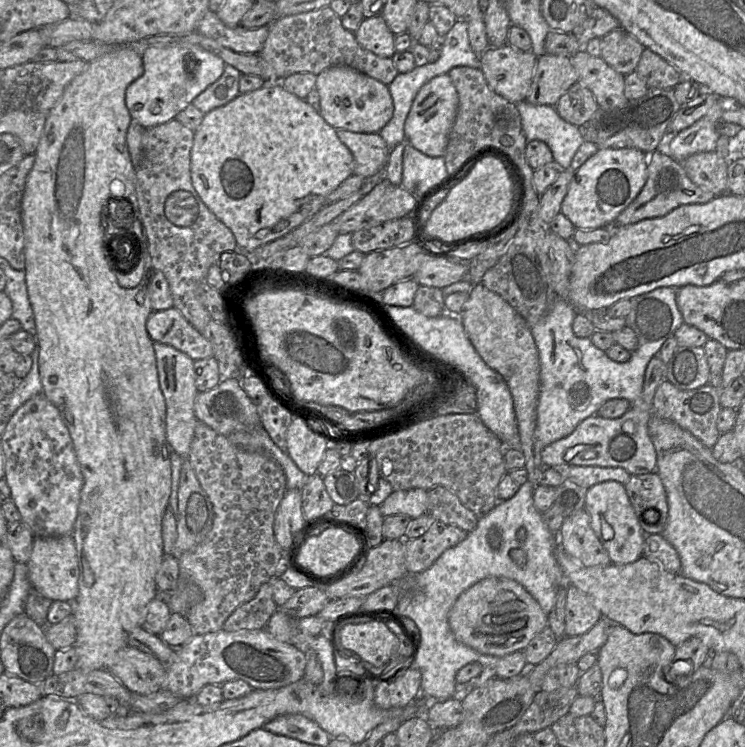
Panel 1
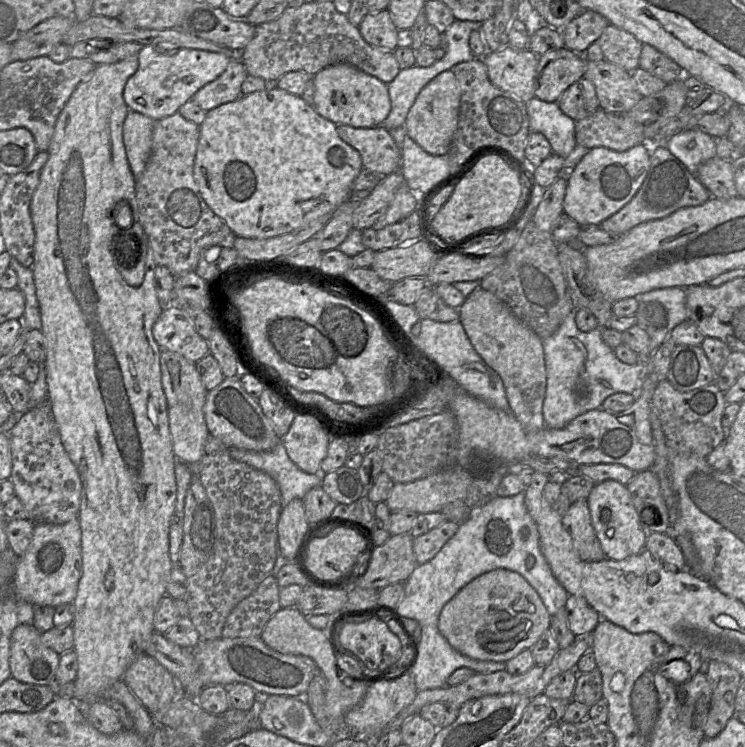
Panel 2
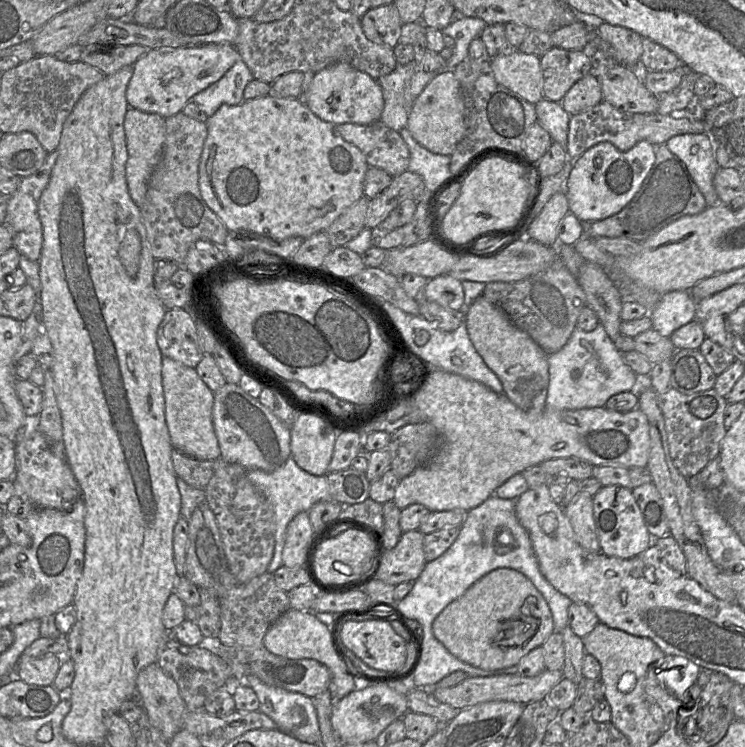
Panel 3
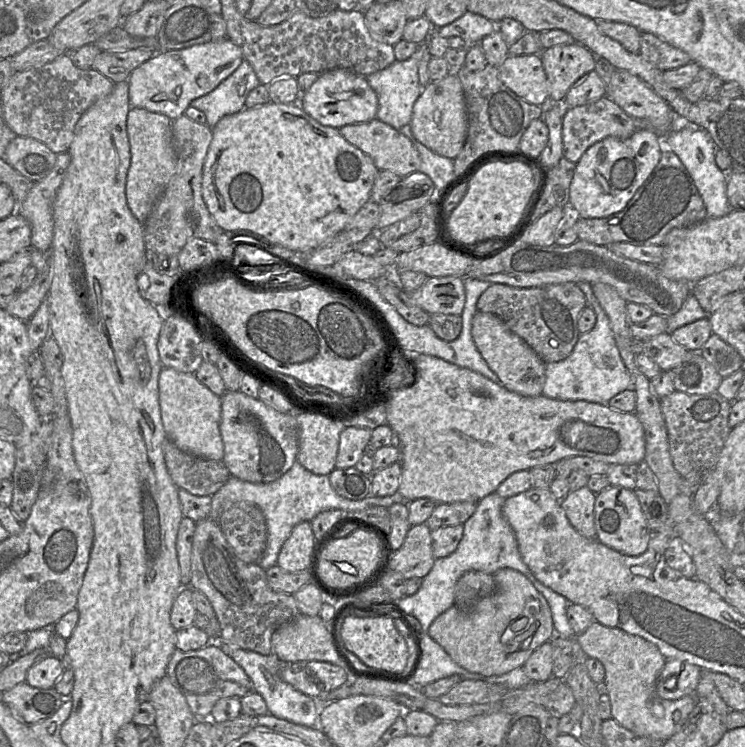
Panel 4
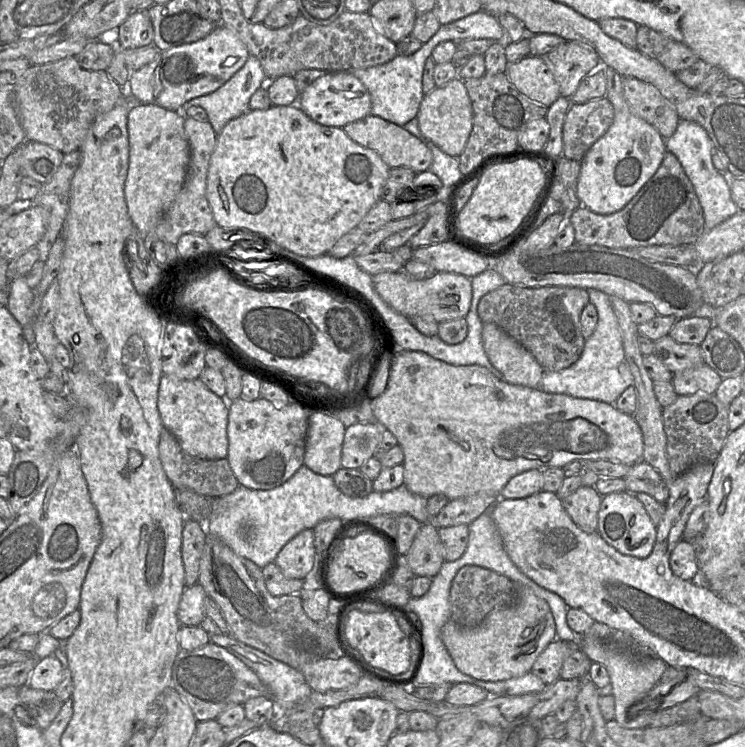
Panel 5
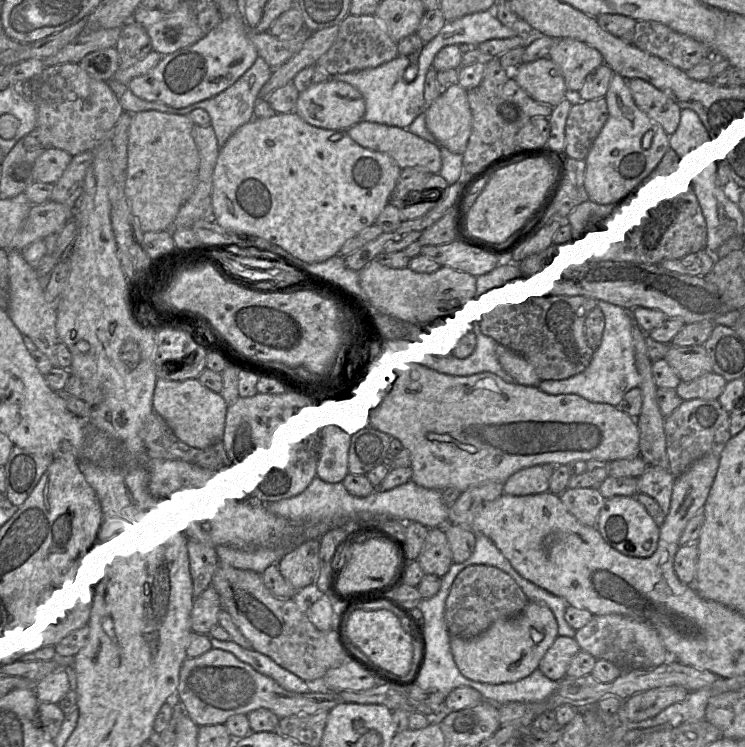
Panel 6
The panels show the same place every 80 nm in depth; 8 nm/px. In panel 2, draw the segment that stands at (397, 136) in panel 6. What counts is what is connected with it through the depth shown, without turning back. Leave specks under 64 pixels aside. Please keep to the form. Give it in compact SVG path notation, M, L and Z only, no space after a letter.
M337 125L337 133L344 142L359 152L363 168L382 175L401 169L401 150L382 125L373 128Z

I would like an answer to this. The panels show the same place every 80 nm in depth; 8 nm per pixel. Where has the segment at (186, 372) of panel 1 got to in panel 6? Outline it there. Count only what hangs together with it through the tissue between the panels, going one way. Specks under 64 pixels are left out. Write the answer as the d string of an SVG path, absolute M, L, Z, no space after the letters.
M158 379L153 409L166 421L175 436L189 447L203 450L222 443L228 406L221 396L206 388L198 379L184 382Z

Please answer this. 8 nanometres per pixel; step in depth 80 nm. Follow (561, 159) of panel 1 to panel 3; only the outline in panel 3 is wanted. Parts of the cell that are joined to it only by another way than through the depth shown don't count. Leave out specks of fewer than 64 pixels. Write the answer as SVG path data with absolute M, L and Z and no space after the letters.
M542 99L535 104L537 122L550 134L552 141L560 144L565 150L568 140L568 129L571 115L561 103Z

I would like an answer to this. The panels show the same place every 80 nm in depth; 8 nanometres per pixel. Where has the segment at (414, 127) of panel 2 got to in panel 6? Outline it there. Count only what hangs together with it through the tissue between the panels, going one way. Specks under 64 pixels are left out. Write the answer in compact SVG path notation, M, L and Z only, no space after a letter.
M459 84L450 86L430 105L425 105L424 113L428 131L450 152L463 155L472 131L472 114L467 91Z

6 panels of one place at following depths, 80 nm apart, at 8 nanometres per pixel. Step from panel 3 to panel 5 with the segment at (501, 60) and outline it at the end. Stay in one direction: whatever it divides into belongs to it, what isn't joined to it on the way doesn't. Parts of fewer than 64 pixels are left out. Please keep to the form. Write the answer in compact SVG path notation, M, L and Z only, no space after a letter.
M528 55L516 63L508 63L505 74L521 94L535 103L549 107L560 97L560 87L545 57Z

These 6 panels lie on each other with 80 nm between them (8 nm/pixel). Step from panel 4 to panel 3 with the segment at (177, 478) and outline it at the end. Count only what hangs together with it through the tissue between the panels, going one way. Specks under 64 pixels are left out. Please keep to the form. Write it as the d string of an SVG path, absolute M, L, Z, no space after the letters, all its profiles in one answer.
M177 449L171 452L176 475L188 485L203 490L214 474L214 460L199 460Z

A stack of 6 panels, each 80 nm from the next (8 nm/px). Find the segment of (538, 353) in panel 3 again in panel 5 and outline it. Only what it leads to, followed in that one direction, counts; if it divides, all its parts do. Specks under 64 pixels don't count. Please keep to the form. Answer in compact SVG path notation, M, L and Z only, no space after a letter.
M483 323L482 342L491 364L510 384L540 388L544 368L517 340L494 323Z

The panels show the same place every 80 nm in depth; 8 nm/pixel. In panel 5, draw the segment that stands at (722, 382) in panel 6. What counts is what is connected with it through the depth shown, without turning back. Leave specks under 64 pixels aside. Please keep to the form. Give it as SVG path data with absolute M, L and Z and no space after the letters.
M706 363L697 367L673 373L672 383L678 395L716 393L722 378Z

